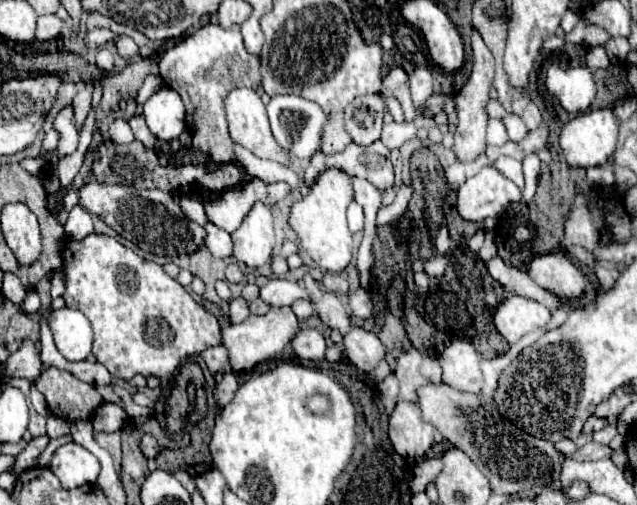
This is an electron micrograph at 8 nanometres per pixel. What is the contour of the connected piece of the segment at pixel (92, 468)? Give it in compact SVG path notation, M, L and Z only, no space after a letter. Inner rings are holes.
M70 441L56 449L50 469L64 489L76 489L86 483L96 483L100 461L86 447Z

